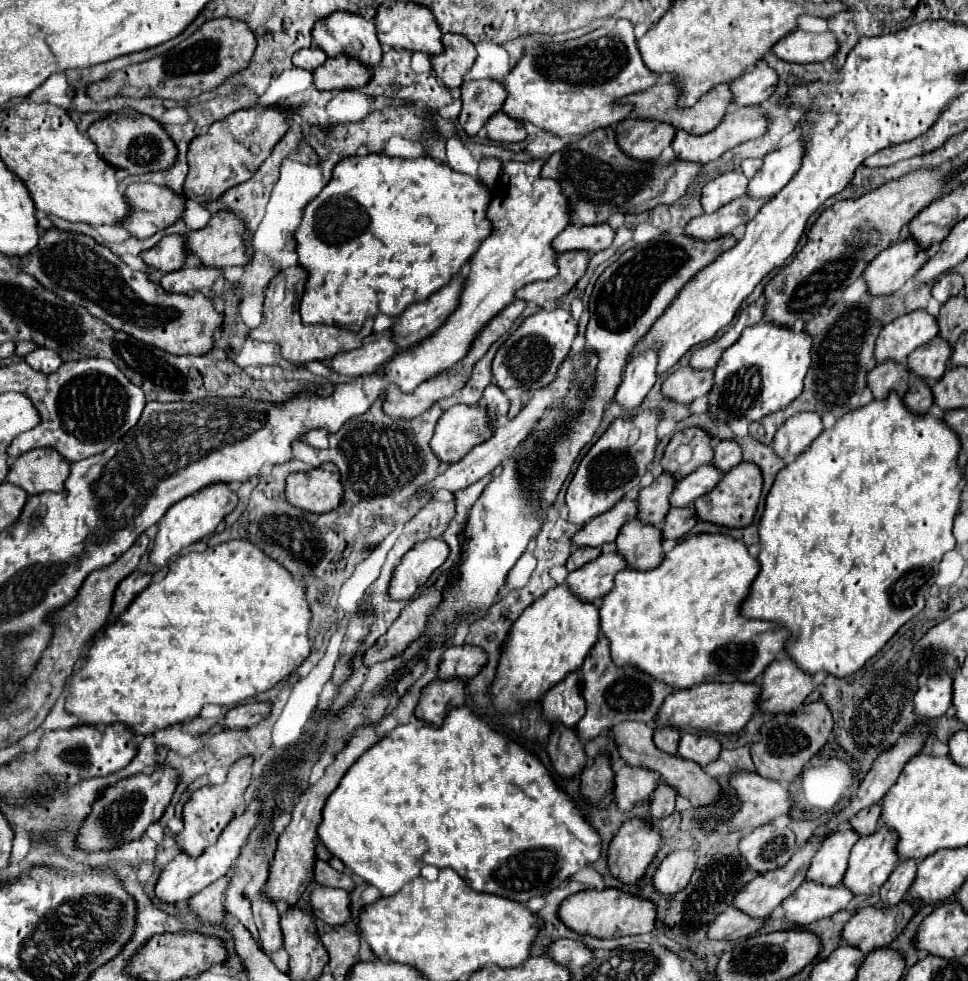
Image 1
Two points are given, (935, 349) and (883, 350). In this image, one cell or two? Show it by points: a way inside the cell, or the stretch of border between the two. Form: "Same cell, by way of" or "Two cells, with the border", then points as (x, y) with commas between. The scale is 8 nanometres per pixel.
Two cells, with the border (906, 364), (909, 355), (917, 347), (928, 343), (939, 334)

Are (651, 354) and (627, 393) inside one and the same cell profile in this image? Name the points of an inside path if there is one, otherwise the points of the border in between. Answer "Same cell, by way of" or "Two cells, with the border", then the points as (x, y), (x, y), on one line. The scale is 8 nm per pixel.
Same cell, by way of (647, 366)

